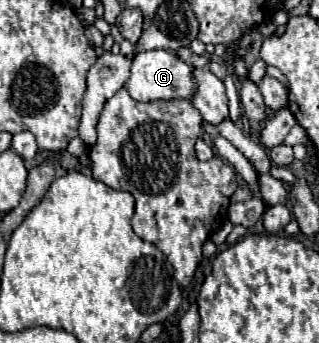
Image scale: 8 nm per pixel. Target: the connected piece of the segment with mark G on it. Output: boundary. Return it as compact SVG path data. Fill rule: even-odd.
M148 50L148 52L138 52L134 56L126 90L138 102L154 102L154 100L172 100L172 98L192 98L196 84L192 80L192 66L176 58L174 52Z

